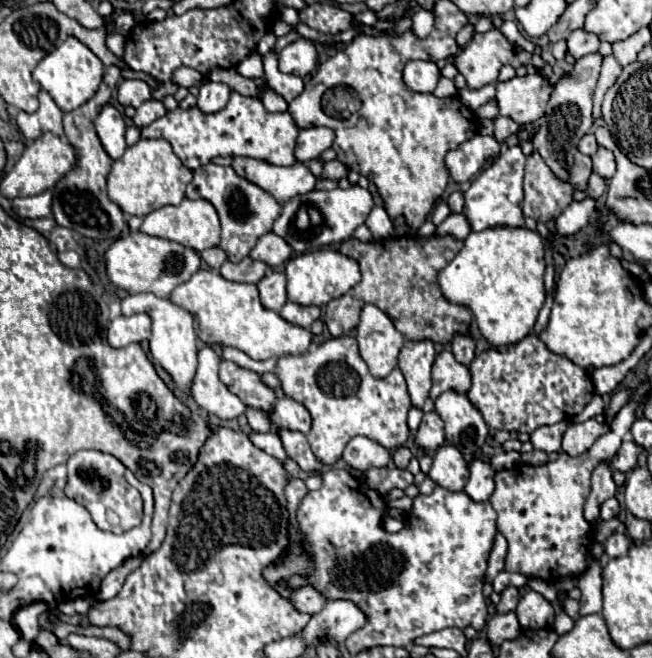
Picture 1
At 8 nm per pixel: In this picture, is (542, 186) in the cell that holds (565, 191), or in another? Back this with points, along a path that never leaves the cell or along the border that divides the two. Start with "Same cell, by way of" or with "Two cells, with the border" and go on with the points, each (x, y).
Same cell, by way of (554, 188)

